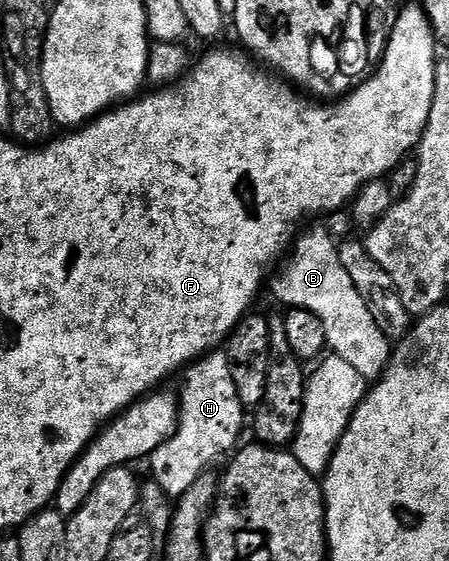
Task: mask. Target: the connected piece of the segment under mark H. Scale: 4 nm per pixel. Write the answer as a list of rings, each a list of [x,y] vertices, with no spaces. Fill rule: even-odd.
[[[211,351],[194,362],[185,376],[178,396],[180,414],[175,434],[148,457],[151,479],[173,500],[189,491],[210,466],[220,458],[226,458],[237,447],[246,414],[246,408],[238,400],[232,366],[225,351]]]

